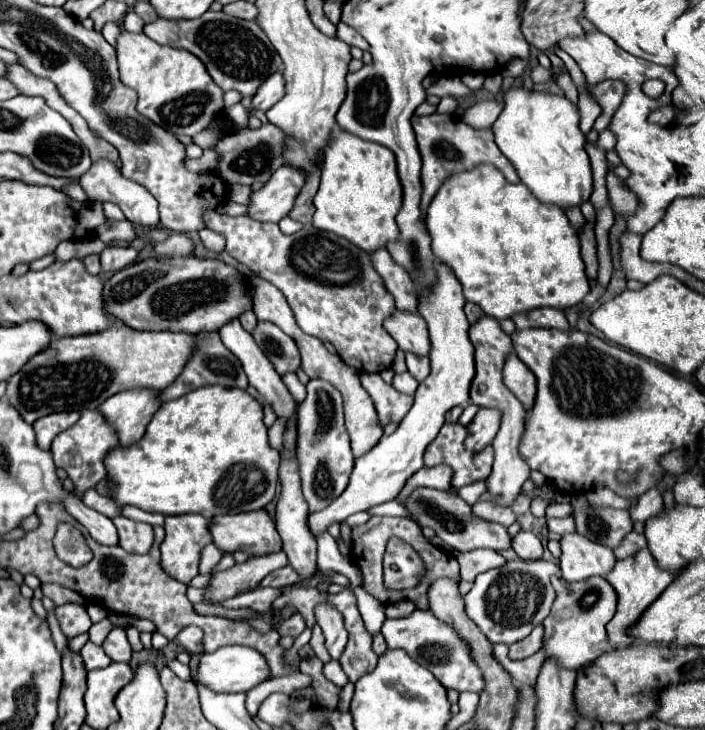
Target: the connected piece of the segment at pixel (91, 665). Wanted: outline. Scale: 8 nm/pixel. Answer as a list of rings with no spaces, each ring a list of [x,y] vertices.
[[[86,642],[84,648],[80,650],[80,654],[82,654],[82,658],[84,658],[86,670],[94,670],[94,668],[110,666],[110,658],[106,656],[104,648],[102,648],[102,646],[96,646],[94,642]]]

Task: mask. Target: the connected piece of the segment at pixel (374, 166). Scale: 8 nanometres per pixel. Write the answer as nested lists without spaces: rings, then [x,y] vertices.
[[[334,128],[328,138],[322,164],[322,180],[314,196],[314,226],[334,232],[358,248],[372,252],[400,236],[396,214],[402,208],[402,186],[396,174],[396,158],[382,144],[362,140],[342,128]]]

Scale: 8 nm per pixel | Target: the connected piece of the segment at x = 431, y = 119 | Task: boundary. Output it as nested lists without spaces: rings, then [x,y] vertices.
[[[430,114],[430,116],[414,116],[412,120],[414,130],[416,130],[416,140],[418,140],[418,148],[422,154],[422,212],[428,208],[430,200],[434,198],[436,190],[440,188],[440,184],[458,170],[466,170],[472,168],[480,162],[490,162],[494,166],[498,166],[498,170],[506,176],[508,182],[520,182],[514,166],[508,162],[508,158],[504,158],[504,154],[500,154],[496,142],[494,142],[494,134],[490,128],[484,130],[476,130],[464,122],[460,122],[458,116],[454,114]]]

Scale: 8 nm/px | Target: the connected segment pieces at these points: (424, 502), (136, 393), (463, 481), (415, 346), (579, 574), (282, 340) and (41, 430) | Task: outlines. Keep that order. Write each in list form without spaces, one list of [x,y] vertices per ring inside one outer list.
[[[416,488],[406,500],[404,506],[412,514],[412,520],[418,522],[418,526],[432,528],[438,538],[442,538],[452,548],[458,548],[462,552],[474,550],[474,548],[492,548],[496,552],[510,548],[510,536],[502,524],[482,520],[472,514],[472,506],[466,504],[454,490],[432,490],[432,488]]]
[[[126,390],[108,398],[98,410],[116,428],[120,444],[128,446],[144,436],[146,426],[162,406],[158,396],[160,390]]]
[[[444,424],[440,434],[428,444],[424,454],[424,466],[448,464],[454,470],[452,486],[458,490],[476,480],[484,480],[492,468],[492,448],[488,446],[480,454],[468,454],[464,450],[466,428],[462,424]]]
[[[394,310],[384,320],[386,332],[398,342],[400,350],[412,352],[416,356],[428,356],[430,336],[426,322],[420,314],[408,314],[406,310]]]
[[[568,534],[562,538],[560,544],[560,570],[564,580],[568,582],[580,582],[592,576],[606,576],[616,564],[612,550],[598,542],[590,542],[580,534]]]
[[[258,322],[256,330],[252,332],[252,338],[260,346],[260,350],[268,356],[268,360],[274,364],[280,376],[286,372],[296,372],[300,368],[300,352],[294,340],[274,324]]]
[[[56,412],[50,416],[44,416],[34,422],[34,432],[36,432],[36,444],[42,450],[50,450],[50,444],[54,436],[76,424],[80,418],[80,412]]]

